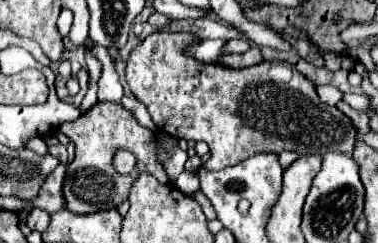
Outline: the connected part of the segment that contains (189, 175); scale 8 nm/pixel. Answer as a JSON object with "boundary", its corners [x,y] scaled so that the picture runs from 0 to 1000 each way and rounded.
{"boundary":[[[484,708],[484,716],[468,733],[463,765],[468,765],[484,798],[511,807],[511,798],[526,782],[526,724],[521,724],[521,708]]]}

